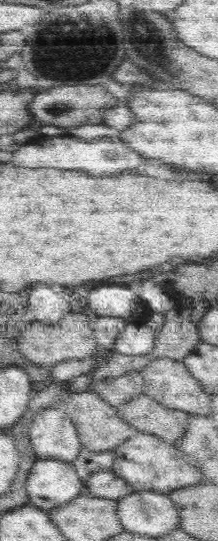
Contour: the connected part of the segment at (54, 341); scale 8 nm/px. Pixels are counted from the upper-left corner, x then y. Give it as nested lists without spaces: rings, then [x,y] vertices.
[[[87,311],[68,313],[55,324],[36,321],[28,329],[24,329],[18,337],[18,351],[32,363],[42,365],[44,369],[55,363],[66,360],[82,359],[93,355],[99,348],[94,330],[89,326],[92,316]]]

